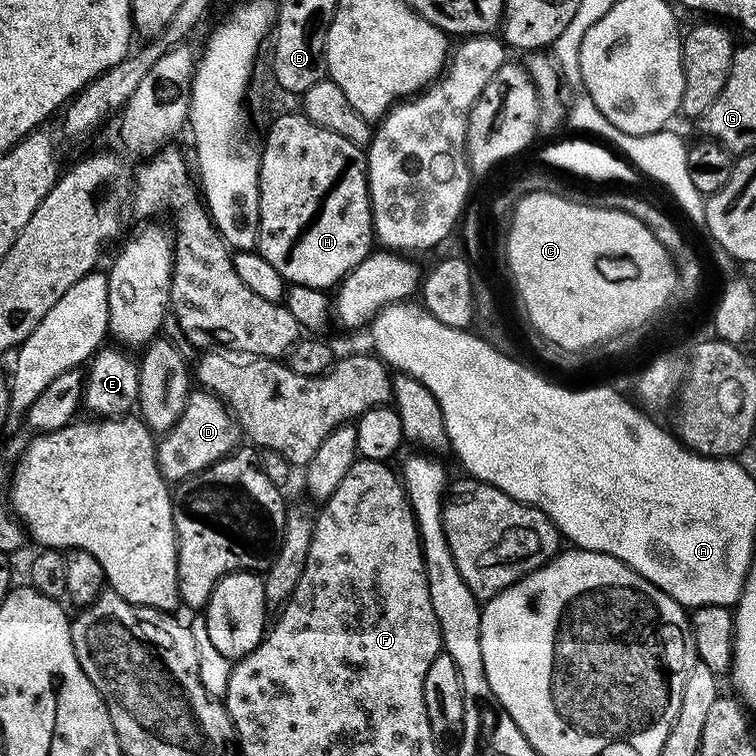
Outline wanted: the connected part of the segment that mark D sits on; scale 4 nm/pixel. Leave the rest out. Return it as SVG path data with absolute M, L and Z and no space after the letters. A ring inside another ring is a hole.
M189 391L188 401L182 410L182 418L168 432L159 437L156 445L156 464L161 475L169 482L185 480L198 472L205 472L211 464L217 464L237 451L242 432L228 405L211 392Z

